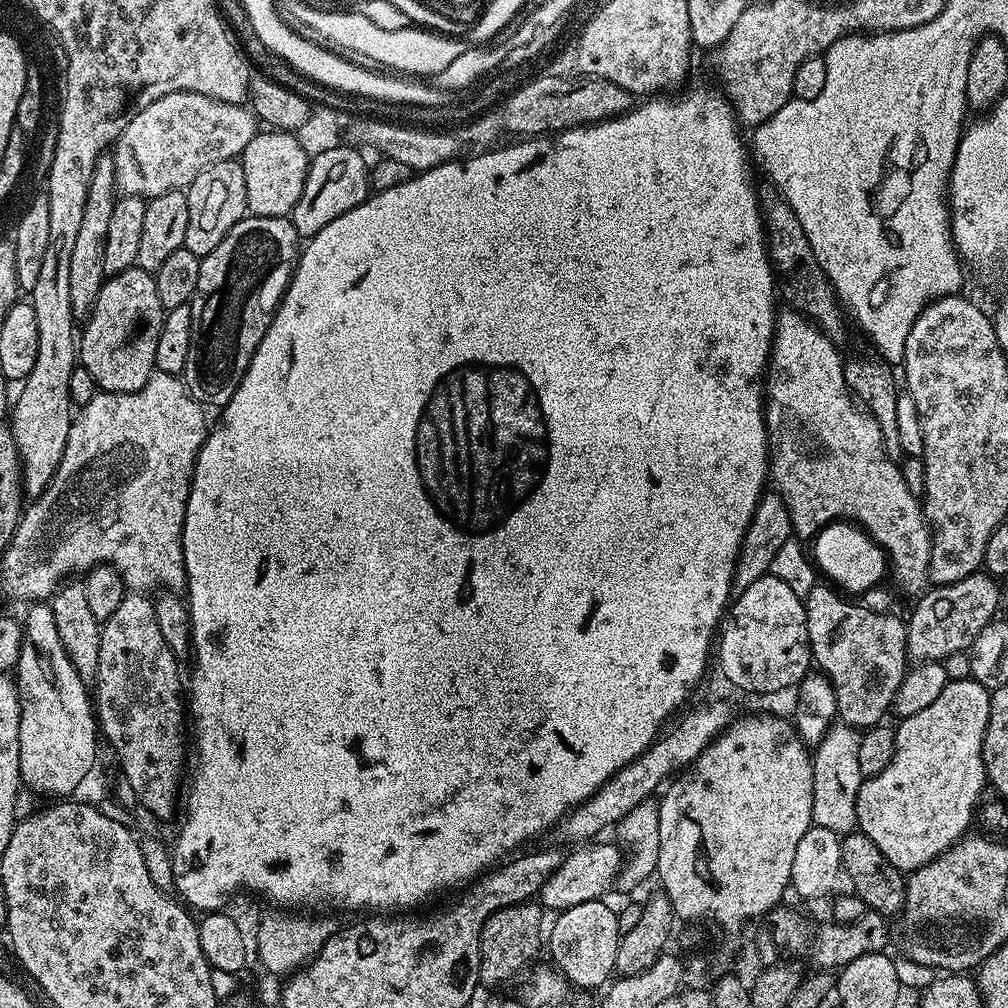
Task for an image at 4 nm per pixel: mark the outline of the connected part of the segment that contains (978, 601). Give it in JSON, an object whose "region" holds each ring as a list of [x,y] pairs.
{"region":[[[977,570],[953,584],[929,587],[919,597],[921,600],[917,602],[912,617],[906,620],[909,657],[916,662],[944,662],[947,656],[967,653],[974,638],[986,630],[991,620],[997,619],[1000,584],[997,577]]]}

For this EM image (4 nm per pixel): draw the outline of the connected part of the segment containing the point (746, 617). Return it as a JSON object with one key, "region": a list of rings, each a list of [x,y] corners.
{"region":[[[771,574],[750,582],[731,601],[730,611],[718,636],[720,668],[724,676],[736,688],[744,692],[780,692],[783,688],[795,689],[813,667],[812,647],[806,634],[806,610],[804,600],[786,582]]]}

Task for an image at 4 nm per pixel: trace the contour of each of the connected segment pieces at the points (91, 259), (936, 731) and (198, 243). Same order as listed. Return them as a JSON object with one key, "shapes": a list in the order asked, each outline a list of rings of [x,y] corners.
{"shapes":[[[[111,155],[98,158],[94,174],[90,174],[90,190],[86,190],[86,206],[82,213],[82,223],[78,229],[74,250],[70,257],[70,310],[73,317],[87,318],[104,285],[106,273],[102,258],[106,254],[106,233],[110,226],[110,217],[118,199],[118,189],[114,178],[114,162]]],[[[949,679],[942,694],[938,694],[938,698],[934,698],[926,710],[903,717],[900,724],[895,725],[896,749],[894,758],[890,758],[890,766],[886,766],[882,774],[867,777],[861,784],[856,803],[859,831],[865,832],[870,842],[874,842],[874,846],[878,846],[885,858],[901,872],[911,874],[917,868],[926,866],[947,848],[954,847],[964,839],[973,827],[977,807],[985,795],[984,788],[986,792],[982,742],[986,734],[986,722],[990,718],[991,701],[989,689],[983,688],[977,680]]],[[[239,159],[214,162],[187,188],[188,205],[190,206],[190,222],[186,222],[186,238],[184,247],[190,254],[203,257],[230,234],[230,230],[239,220],[243,220],[248,212],[246,202],[246,174],[244,165]]]]}

